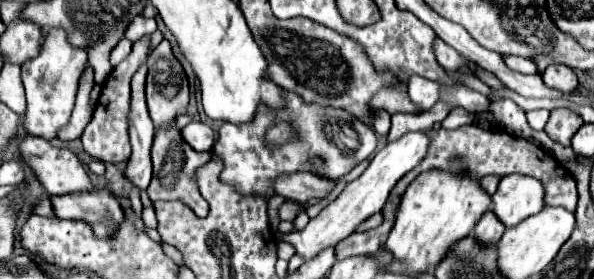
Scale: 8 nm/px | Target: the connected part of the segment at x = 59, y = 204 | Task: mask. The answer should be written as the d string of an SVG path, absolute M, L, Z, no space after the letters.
M106 187L96 193L78 193L68 197L50 197L54 215L60 219L82 219L98 237L112 235L124 218L123 210Z

